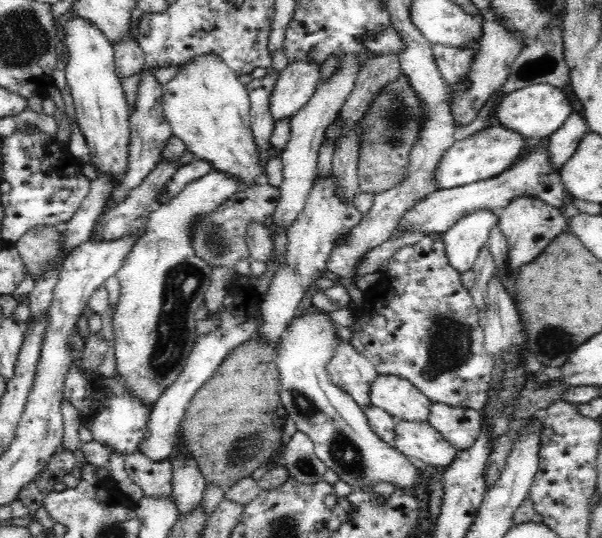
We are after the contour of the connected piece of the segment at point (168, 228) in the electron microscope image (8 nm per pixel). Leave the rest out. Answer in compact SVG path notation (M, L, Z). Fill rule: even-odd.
M216 170L190 181L180 193L149 213L145 234L136 240L116 273L122 288L113 318L115 371L130 394L139 397L149 409L182 373L198 336L196 311L204 302L213 267L198 258L192 248L194 223L246 188L232 174Z

